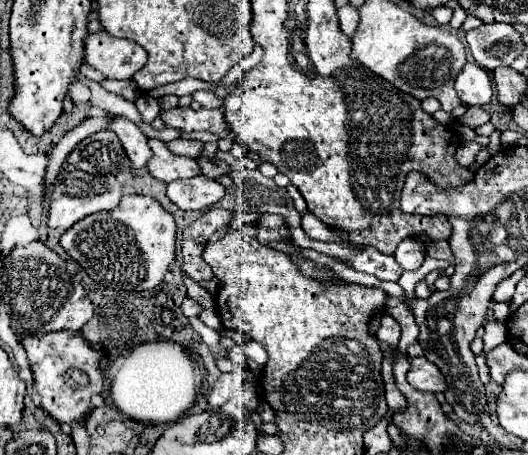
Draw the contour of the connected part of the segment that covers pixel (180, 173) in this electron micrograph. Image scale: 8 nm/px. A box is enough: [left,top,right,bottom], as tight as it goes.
[148,139,200,183]

